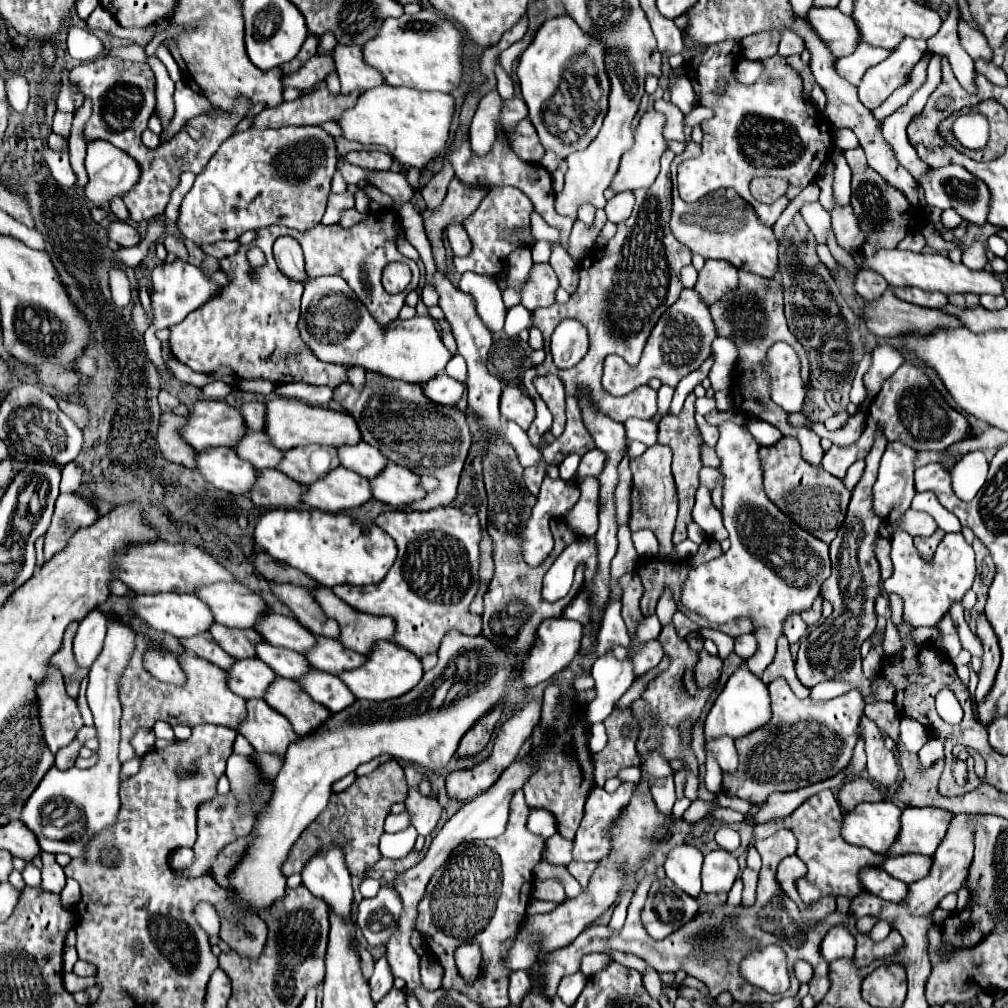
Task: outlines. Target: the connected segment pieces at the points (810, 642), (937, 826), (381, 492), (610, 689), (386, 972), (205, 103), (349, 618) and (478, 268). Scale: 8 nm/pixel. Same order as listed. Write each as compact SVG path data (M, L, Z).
M878 429L872 449L866 455L866 471L852 491L852 499L848 505L848 515L838 531L836 539L830 543L830 559L832 559L832 575L822 583L820 595L834 605L834 611L822 625L814 627L806 639L800 641L798 657L796 657L796 675L804 687L814 687L820 681L848 681L864 697L866 704L877 701L893 702L894 685L880 675L872 679L864 677L862 661L860 661L860 645L868 639L876 629L876 613L874 599L880 595L880 567L874 557L874 541L878 539L878 527L882 521L874 517L870 511L870 493L876 481L880 457L886 449L886 437L882 429Z
M906 807L902 813L902 829L894 849L886 857L920 853L934 855L942 843L954 813L940 807Z
M390 463L384 473L370 481L374 499L392 507L410 507L426 495L426 491L420 485L420 475L412 473L410 469L402 469L394 463Z
M608 650L592 666L592 677L595 682L596 697L586 705L586 711L584 711L588 725L604 721L612 713L616 701L632 685L634 681L632 661L630 657L624 663L614 657L610 657L609 660Z
M386 955L380 957L374 965L374 973L370 977L370 989L372 989L372 1001L378 1003L394 985L394 975L390 971L390 965L386 961Z
M184 81L176 83L174 101L176 101L176 115L174 115L170 129L168 129L170 137L176 135L188 119L198 117L198 115L212 115L216 111L206 97L202 97L200 93L194 93Z
M322 587L316 591L310 591L312 597L320 603L322 611L336 619L340 625L340 643L348 649L354 649L356 653L368 655L370 649L378 641L393 641L396 623L392 617L374 617L368 613L360 613L354 607L346 605L340 597L332 593L332 589Z
M498 187L490 189L488 195L482 199L480 207L462 221L462 227L470 235L472 241L472 253L468 257L454 257L454 267L458 273L494 273L498 275L506 267L506 257L518 249L524 247L518 237L514 235L516 227L528 227L532 215L532 203L530 199L514 187Z

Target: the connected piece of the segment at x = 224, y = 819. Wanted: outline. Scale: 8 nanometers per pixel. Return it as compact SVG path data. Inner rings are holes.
M234 793L228 795L216 795L214 799L210 799L206 805L202 805L202 809L198 809L198 839L194 845L194 853L196 853L196 861L190 869L186 871L176 871L178 875L188 875L188 877L200 877L200 875L210 875L212 865L218 857L218 853L232 841L236 841L238 837L244 837L252 831L254 827L254 815L248 817L240 817L236 813L236 799Z

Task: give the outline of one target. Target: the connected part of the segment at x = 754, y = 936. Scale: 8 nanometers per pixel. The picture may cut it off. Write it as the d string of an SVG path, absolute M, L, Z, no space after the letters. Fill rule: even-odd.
M782 829L778 833L774 833L768 839L760 839L756 841L756 847L764 859L764 867L760 871L760 881L758 881L758 897L756 903L752 907L738 907L738 909L730 909L726 905L716 907L714 911L704 911L698 913L694 921L690 921L690 925L684 925L682 929L678 929L678 933L656 941L652 937L648 937L646 929L642 929L642 923L638 921L638 913L642 909L642 889L636 889L632 903L628 907L628 917L626 923L620 931L612 931L608 927L602 925L590 925L588 929L584 929L584 933L570 943L568 947L562 947L558 951L552 951L546 961L534 965L534 981L544 983L544 993L546 997L554 997L556 995L556 987L560 983L562 977L576 973L580 967L580 959L586 953L606 953L606 951L624 951L624 953L632 953L640 959L644 959L650 967L654 967L658 973L668 971L674 973L678 969L688 971L688 975L704 981L710 989L712 997L718 997L720 993L728 991L734 1001L742 1003L742 1005L760 1005L760 1003L774 1003L780 999L780 995L768 995L764 989L752 987L752 983L748 983L742 975L740 975L740 963L742 959L752 953L754 949L762 949L766 945L780 945L786 955L788 955L788 965L796 959L806 959L812 967L814 967L814 976L809 983L810 994L816 1003L822 1001L822 997L828 993L828 963L824 961L824 957L820 955L820 943L826 937L826 933L830 931L832 925L842 923L844 927L848 927L848 931L854 935L856 939L856 953L854 953L854 961L856 967L866 967L870 965L874 959L882 959L882 957L892 957L896 955L902 945L904 939L898 931L892 931L892 935L888 935L884 941L874 943L868 939L868 935L862 935L856 931L856 919L852 915L840 915L838 911L834 911L830 917L826 917L826 921L822 923L806 923L800 917L800 911L796 907L794 901L790 901L790 897L782 895L782 889L778 887L776 881L776 867L778 863L796 853L796 837L794 833ZM762 927L768 927L768 931L764 931Z

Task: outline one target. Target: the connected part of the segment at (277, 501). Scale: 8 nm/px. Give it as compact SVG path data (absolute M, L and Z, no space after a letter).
M262 469L258 471L258 485L254 485L250 499L258 507L302 507L306 487L278 469Z

